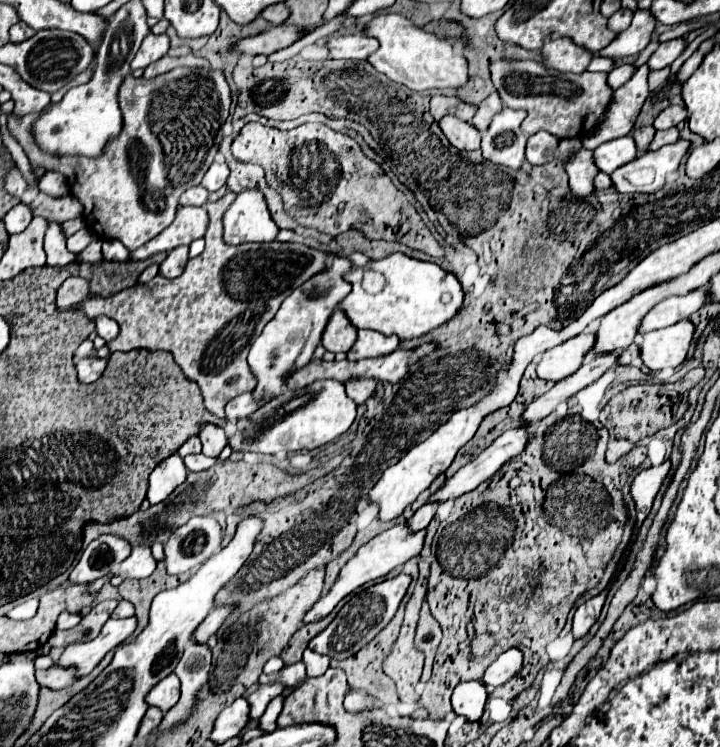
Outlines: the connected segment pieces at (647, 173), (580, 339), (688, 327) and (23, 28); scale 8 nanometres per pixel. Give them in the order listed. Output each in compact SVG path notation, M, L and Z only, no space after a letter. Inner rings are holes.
M680 139L664 145L658 151L636 157L616 169L610 177L620 193L656 193L664 187L666 177L676 173L684 155L690 151L690 141Z
M580 333L554 349L548 349L538 363L538 377L560 381L572 373L576 373L586 359L586 355L594 349L596 335Z
M690 319L678 321L666 329L656 329L642 335L642 359L652 371L656 369L676 369L684 363L688 347L694 339L694 323Z
M18 21L18 23L12 25L12 29L10 29L10 41L14 41L14 43L24 41L24 39L28 39L28 37L32 37L32 35L34 35L34 29L30 29L24 21Z

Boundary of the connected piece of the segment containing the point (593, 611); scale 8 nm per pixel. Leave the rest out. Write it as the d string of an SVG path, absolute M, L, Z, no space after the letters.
M602 591L600 595L588 599L584 605L580 605L576 609L576 613L574 613L574 629L572 629L576 639L586 635L590 631L590 627L598 621L600 611L604 607L604 601L606 601L606 591Z

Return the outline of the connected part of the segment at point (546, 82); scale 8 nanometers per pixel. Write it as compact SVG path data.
M496 61L490 65L490 71L504 105L528 113L522 129L526 135L534 135L540 129L560 139L592 135L614 95L614 89L608 85L608 73L600 71L584 71L580 75L558 73L552 69L548 71L538 61Z

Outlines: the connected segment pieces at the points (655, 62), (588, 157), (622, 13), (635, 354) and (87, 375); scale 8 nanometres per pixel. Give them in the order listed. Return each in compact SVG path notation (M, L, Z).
M684 37L660 43L660 47L648 59L650 69L662 69L662 67L674 63L674 59L678 59L684 53L684 49L686 49L686 39Z
M588 149L578 151L568 163L566 163L566 173L570 177L570 191L576 197L588 197L596 193L594 187L594 177L600 169L594 163L594 153Z
M618 9L612 17L608 17L608 29L614 31L614 33L624 31L624 29L630 25L632 15L634 15L634 13L632 13L630 9Z
M632 343L630 347L626 347L626 349L620 353L618 363L622 363L622 365L632 365L632 363L636 363L638 359L640 359L640 347L638 347L636 343Z
M84 357L84 359L80 359L76 363L78 380L81 383L93 383L102 375L104 367L106 367L106 359L100 359L100 357Z

